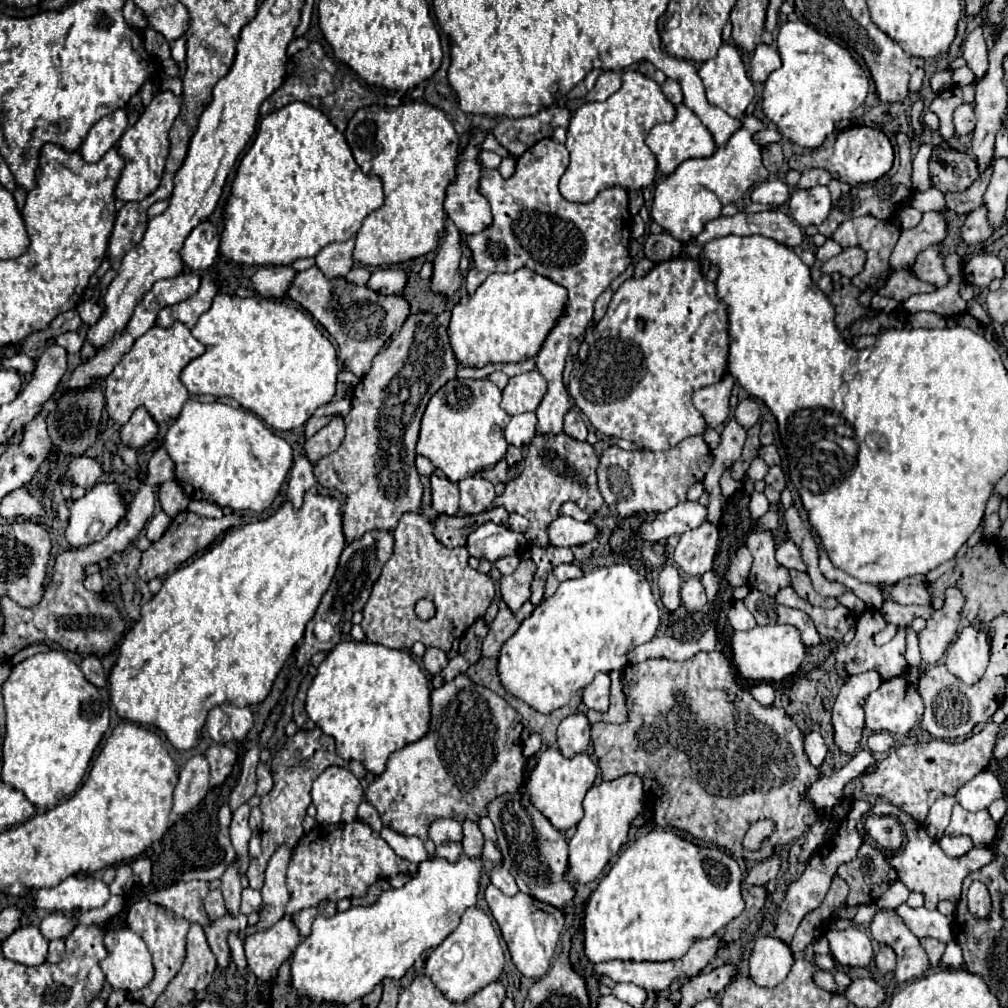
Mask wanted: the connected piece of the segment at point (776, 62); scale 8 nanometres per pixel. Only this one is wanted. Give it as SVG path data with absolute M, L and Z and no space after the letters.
M760 43L754 53L752 53L752 61L750 61L750 77L756 83L764 83L766 77L776 71L782 65L778 49L772 45L764 45Z

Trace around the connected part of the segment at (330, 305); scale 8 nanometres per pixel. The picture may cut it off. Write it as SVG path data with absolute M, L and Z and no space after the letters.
M318 267L300 271L292 281L288 295L334 337L334 341L338 343L338 357L342 365L358 379L368 373L374 355L384 347L390 335L404 325L406 317L410 315L410 305L402 297L380 295L366 285L350 285L344 279L328 281Z

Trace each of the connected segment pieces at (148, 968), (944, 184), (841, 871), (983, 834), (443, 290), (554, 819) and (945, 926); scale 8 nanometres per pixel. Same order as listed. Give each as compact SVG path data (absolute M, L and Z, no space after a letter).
M132 929L108 931L104 943L108 957L100 967L112 989L136 991L152 981L154 967L150 951Z
M934 145L932 159L930 159L932 187L940 189L942 193L964 191L976 179L978 179L978 167L972 155L960 149Z
M862 843L854 861L838 867L838 875L848 881L848 905L876 903L878 897L898 879L896 869L872 843Z
M954 805L950 825L946 827L946 835L970 835L976 847L988 847L998 833L998 825L992 821L988 811L970 813L960 805Z
M448 221L446 237L438 249L438 255L434 259L434 271L430 277L430 287L434 293L452 297L458 291L462 283L462 275L458 271L460 257L462 257L462 233L452 225L452 221Z
M548 747L546 751L540 753L538 757L538 765L534 767L534 771L528 777L528 793L530 799L534 803L534 807L558 829L558 831L566 831L574 825L578 825L578 821L582 819L584 811L582 811L582 799L586 795L586 791L592 787L594 779L596 779L598 767L592 763L592 759L586 753L580 753L572 759L562 757L562 753L558 749Z
M906 903L895 909L896 913L900 913L906 927L910 931L914 931L914 935L918 939L922 937L934 937L938 941L950 941L952 939L952 921L948 917L944 917L937 909L930 910L926 907L918 907L912 909Z

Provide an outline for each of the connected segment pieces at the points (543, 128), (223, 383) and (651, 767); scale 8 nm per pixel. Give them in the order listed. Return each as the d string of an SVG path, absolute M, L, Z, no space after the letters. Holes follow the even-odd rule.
M546 107L532 117L522 119L500 119L500 123L492 129L496 141L508 149L510 155L520 157L528 147L536 141L552 137L556 127L568 127L572 111L568 107Z
M218 291L214 301L212 301L212 307L200 315L196 327L192 329L192 335L206 347L206 353L196 357L194 361L190 361L184 371L182 371L182 383L186 385L186 389L190 391L190 395L214 395L214 397L230 397L234 401L238 401L244 409L250 409L252 413L256 413L266 425L270 425L272 429L276 431L290 431L290 429L296 429L296 427L302 427L318 407L326 405L332 401L334 397L334 391L336 391L336 375L338 375L338 357L336 357L336 349L334 345L330 343L330 339L316 327L316 323L312 321L312 317L302 311L300 307L292 307L292 305L286 305L286 303L278 303L278 301L272 301L272 299L264 299L264 297L238 297L238 295L228 295L224 291Z
M700 651L686 661L668 661L662 657L630 663L624 667L624 695L628 699L626 723L614 725L600 721L592 725L594 753L604 781L612 781L624 773L638 773L646 781L656 781L656 785L660 785L664 793L654 805L654 823L660 829L668 825L696 839L724 847L732 855L760 861L772 855L776 845L786 847L800 839L820 819L814 803L804 799L806 789L818 779L818 767L804 755L800 735L796 739L796 725L788 723L790 717L784 709L764 707L748 691L742 691L730 661L720 651ZM758 819L770 819L774 823L774 833L760 843L758 851L748 851L742 839L748 827Z

